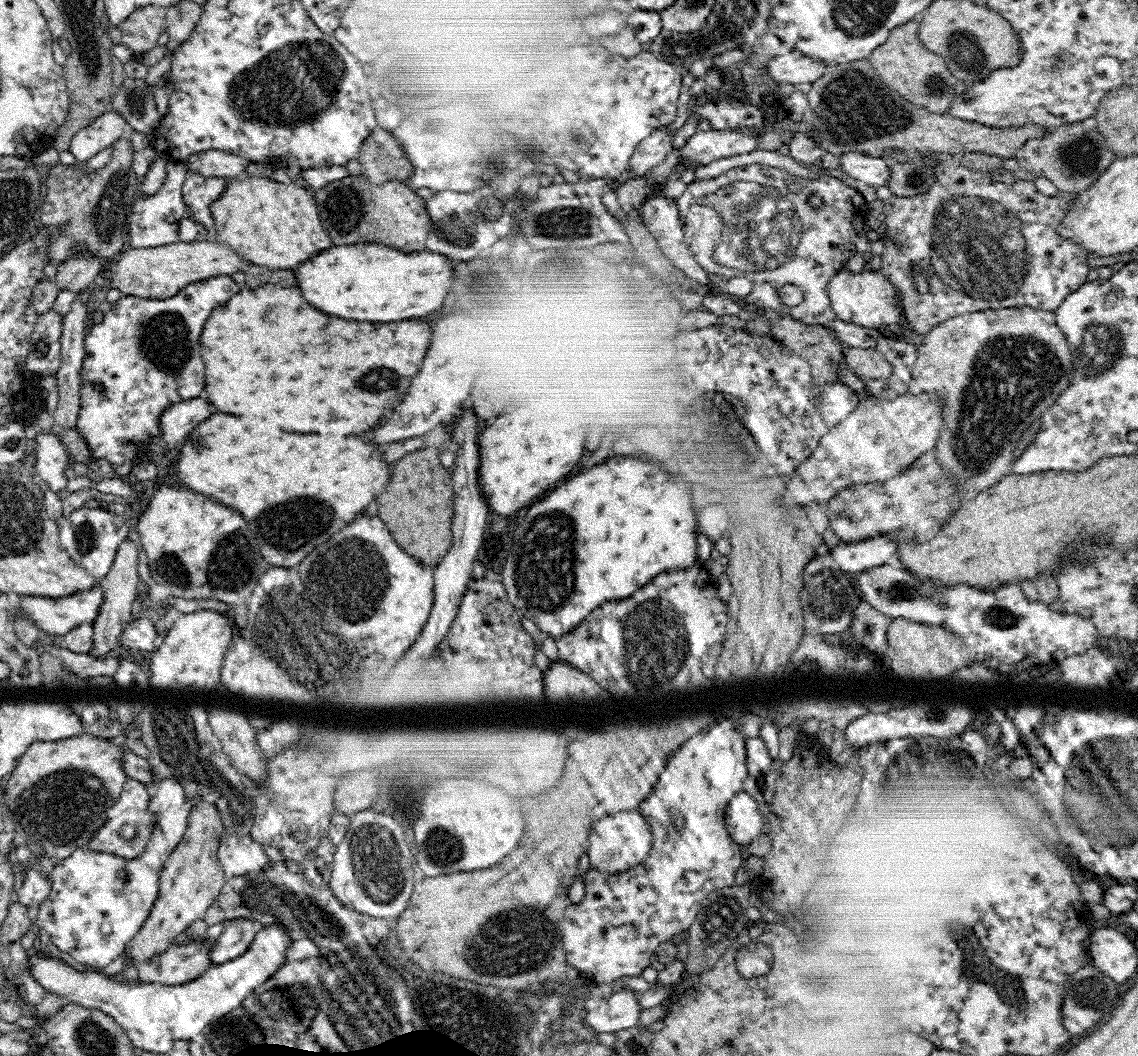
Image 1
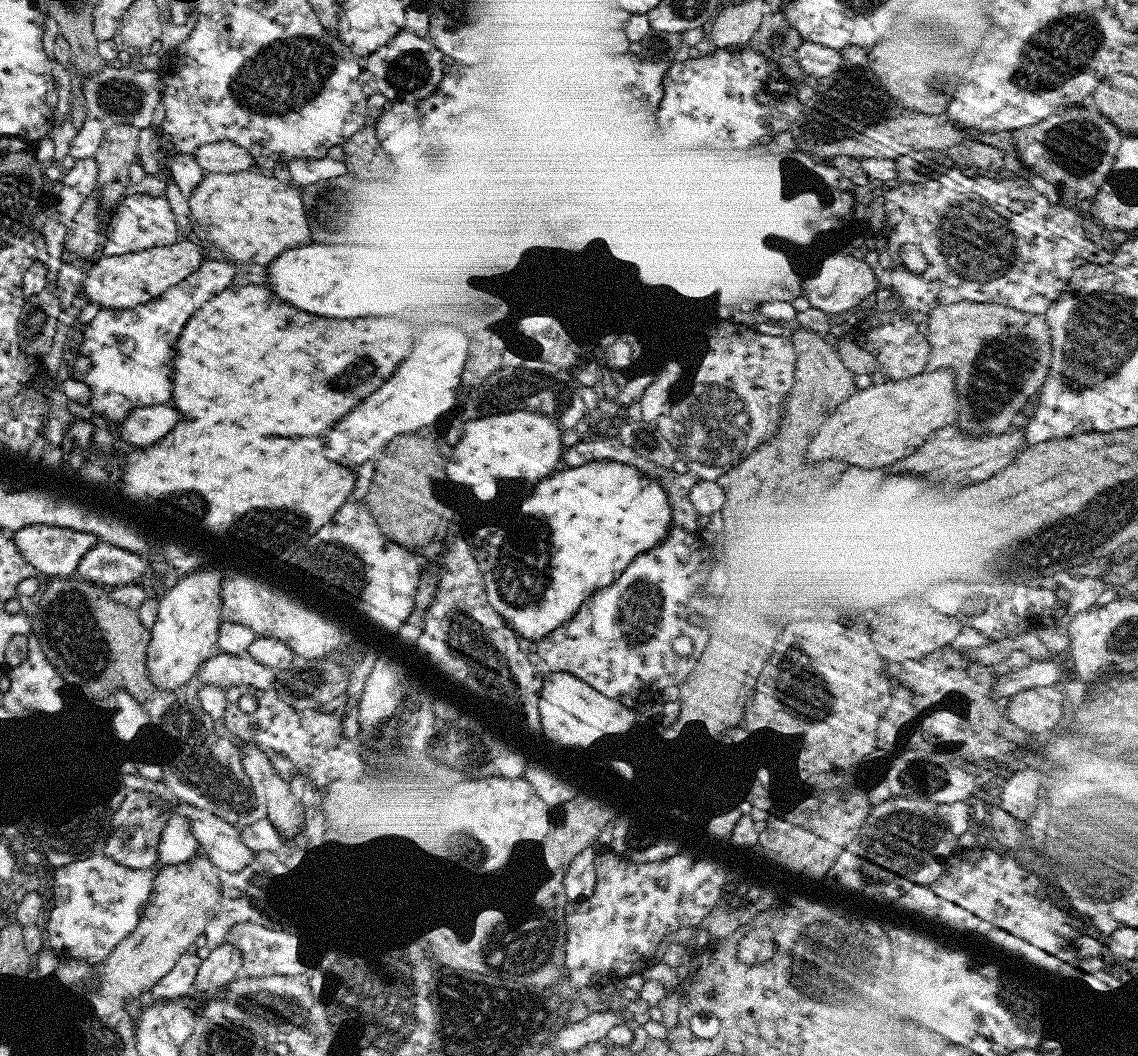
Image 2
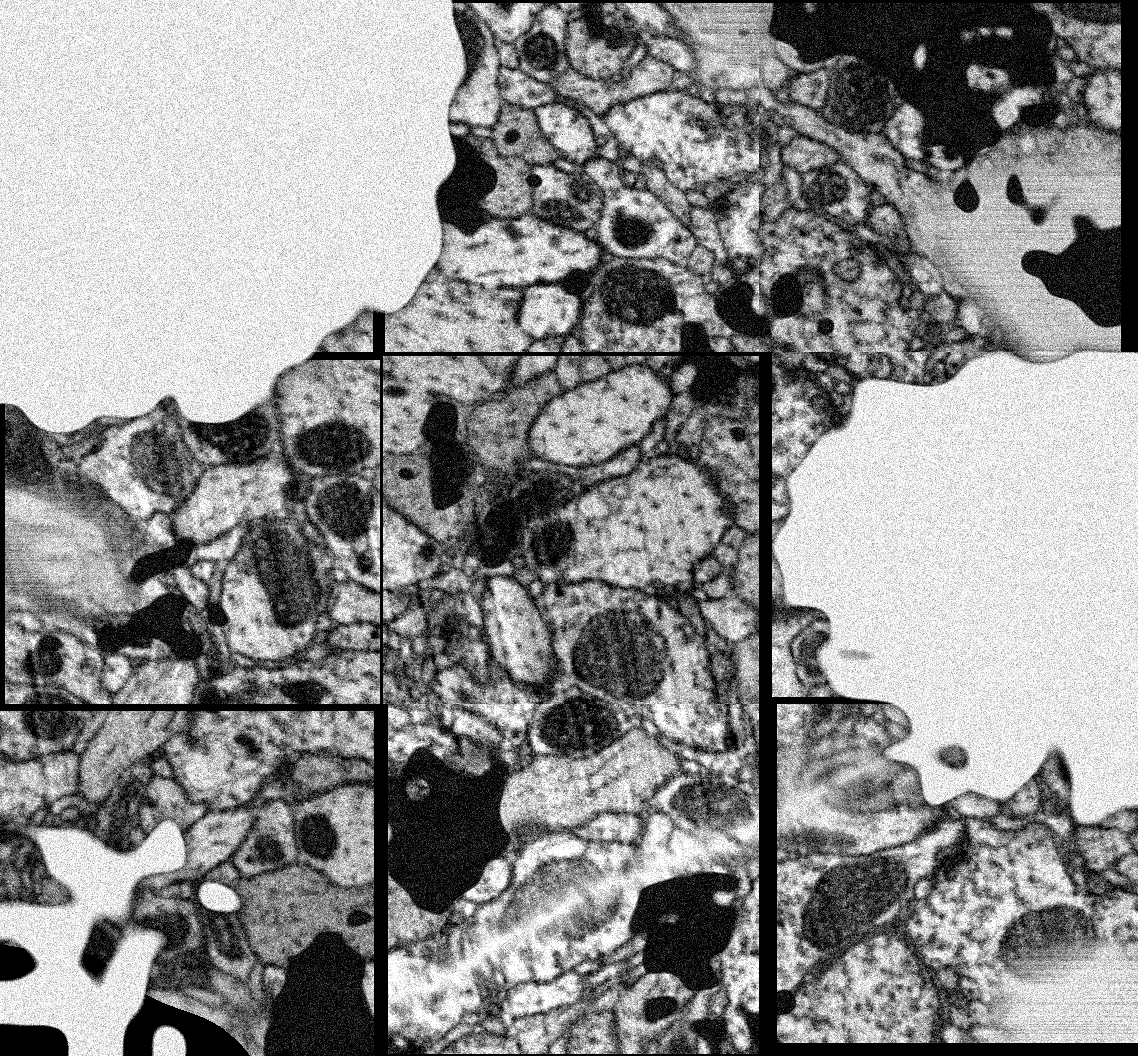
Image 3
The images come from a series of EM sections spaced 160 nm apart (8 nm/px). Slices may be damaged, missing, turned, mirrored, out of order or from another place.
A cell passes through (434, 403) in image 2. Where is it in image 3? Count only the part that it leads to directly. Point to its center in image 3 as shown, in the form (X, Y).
(551, 310)

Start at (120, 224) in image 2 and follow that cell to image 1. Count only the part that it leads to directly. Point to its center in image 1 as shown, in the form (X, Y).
(155, 221)

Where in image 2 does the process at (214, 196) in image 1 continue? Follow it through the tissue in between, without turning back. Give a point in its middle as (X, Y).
(183, 170)

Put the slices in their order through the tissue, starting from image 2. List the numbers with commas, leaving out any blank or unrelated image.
2, 1, 3

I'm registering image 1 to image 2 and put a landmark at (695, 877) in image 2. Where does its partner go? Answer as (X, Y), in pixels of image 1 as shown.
(677, 886)

